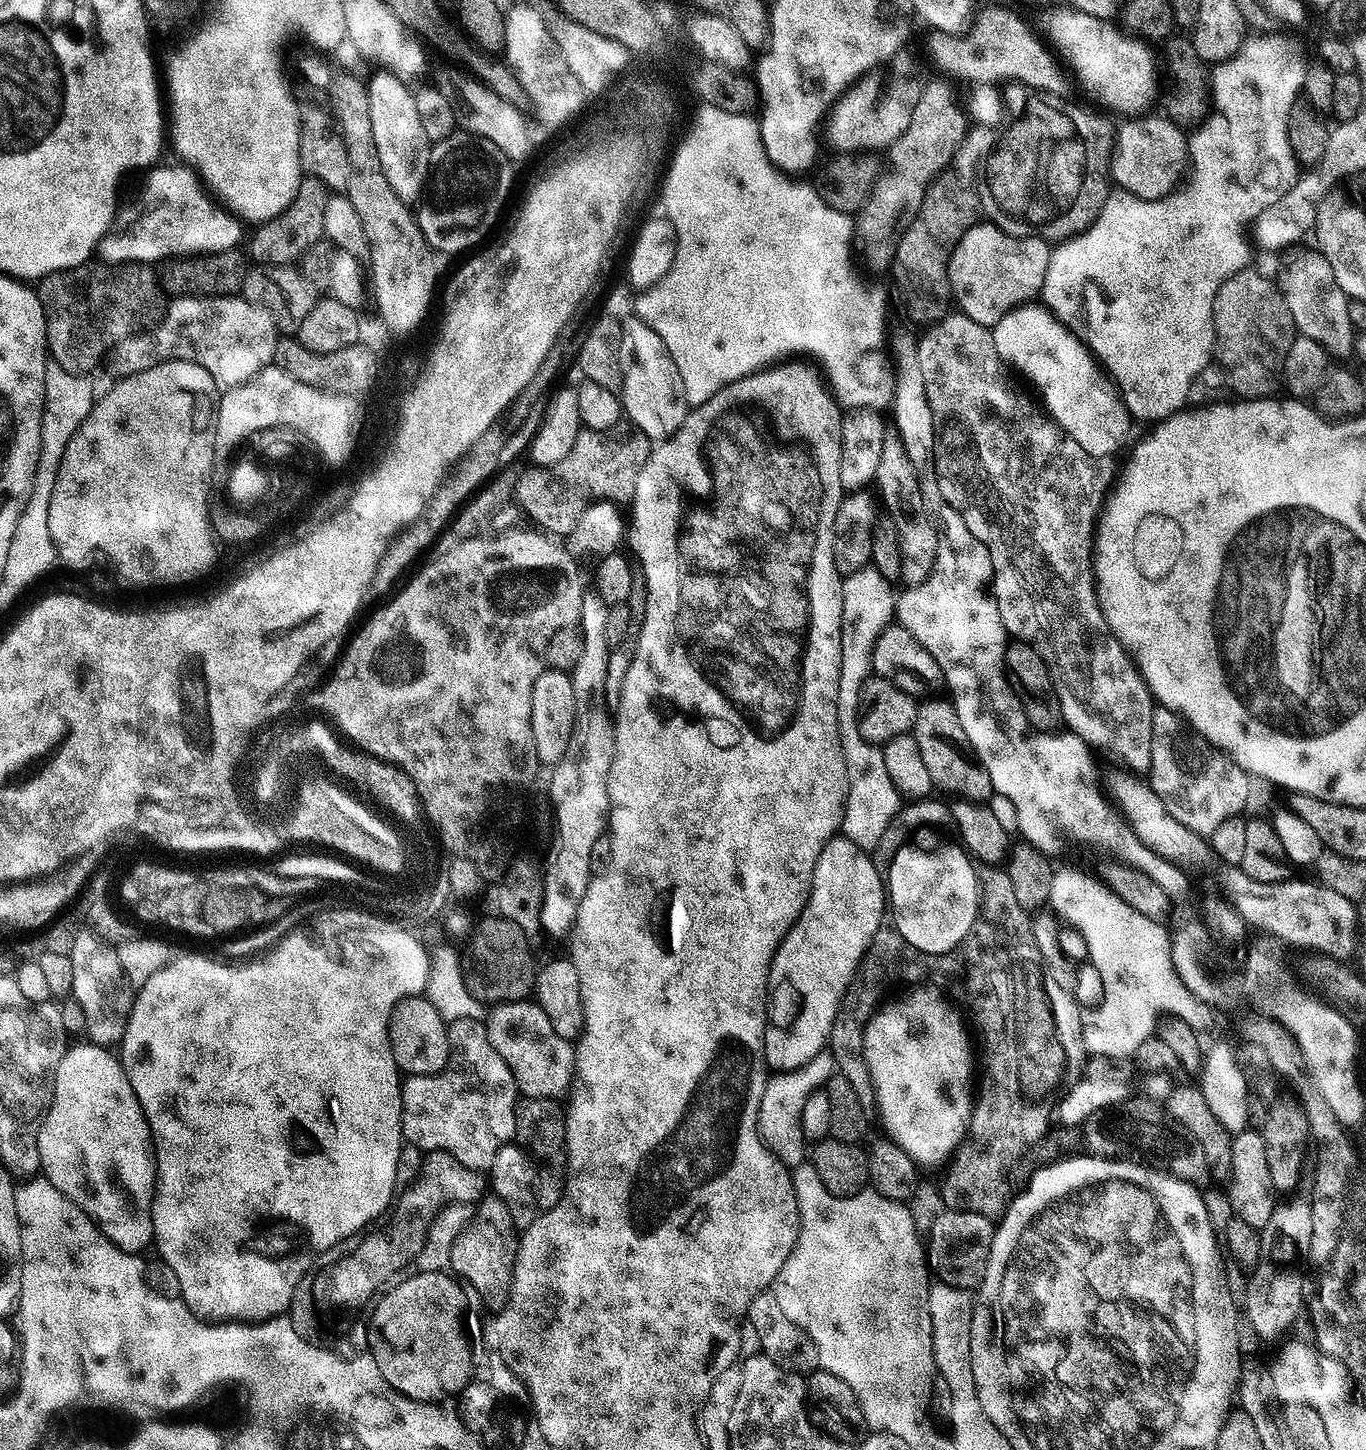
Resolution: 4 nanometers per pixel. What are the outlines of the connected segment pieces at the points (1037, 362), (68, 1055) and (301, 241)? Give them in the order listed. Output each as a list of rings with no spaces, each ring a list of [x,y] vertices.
[[[1036,302],[1021,304],[992,328],[994,346],[1005,365],[1016,367],[1040,391],[1039,399],[1047,415],[1059,424],[1060,431],[1074,438],[1093,458],[1115,457],[1115,452],[1127,442],[1128,431],[1134,427],[1132,416],[1092,349],[1056,315]]]
[[[93,1042],[86,1044],[74,1043],[67,1049],[62,1062],[58,1062],[58,1070],[54,1078],[54,1090],[52,1091],[52,1105],[44,1115],[44,1121],[40,1124],[38,1132],[38,1154],[40,1155],[40,1172],[43,1179],[49,1180],[74,1206],[81,1208],[95,1224],[100,1227],[106,1238],[114,1242],[124,1252],[144,1254],[147,1248],[151,1249],[154,1244],[154,1222],[152,1221],[152,1200],[156,1196],[156,1154],[152,1147],[152,1131],[146,1122],[146,1114],[138,1102],[138,1094],[134,1094],[134,1086],[130,1086],[130,1078],[126,1078],[124,1065],[115,1055],[112,1056],[107,1047],[100,1047]]]
[[[305,175],[290,206],[286,206],[282,214],[278,214],[272,220],[263,221],[257,227],[260,229],[252,236],[253,261],[261,264],[291,265],[299,261],[300,257],[313,246],[319,245],[316,243],[324,236],[324,215],[329,195],[329,189],[325,188],[321,180]]]

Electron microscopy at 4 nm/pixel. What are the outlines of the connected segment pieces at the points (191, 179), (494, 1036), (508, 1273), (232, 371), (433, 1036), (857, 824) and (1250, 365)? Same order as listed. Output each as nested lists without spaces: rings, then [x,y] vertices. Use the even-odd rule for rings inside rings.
[[[153,166],[147,169],[144,185],[140,188],[140,196],[148,200],[145,204],[132,204],[129,208],[121,207],[115,213],[114,223],[100,239],[98,256],[106,264],[146,264],[155,265],[161,260],[170,260],[174,256],[195,256],[205,252],[226,252],[237,247],[237,219],[225,212],[215,203],[208,202],[209,197],[201,188],[195,175],[184,166],[176,168],[160,168]]]
[[[535,999],[505,1000],[503,1004],[491,1005],[486,1012],[486,1027],[490,1046],[502,1054],[502,1062],[510,1066],[517,1089],[525,1097],[560,1098],[571,1089],[576,1066],[573,1041],[554,1030],[546,1010]]]
[[[495,1194],[485,1195],[484,1199],[473,1207],[470,1222],[464,1227],[462,1234],[458,1234],[458,1242],[454,1242],[451,1271],[471,1289],[474,1296],[476,1291],[477,1298],[486,1307],[492,1308],[493,1313],[501,1312],[510,1298],[519,1245],[518,1230],[514,1226],[514,1218],[510,1218],[510,1210],[506,1210],[506,1202],[502,1202],[502,1198]]]
[[[243,295],[235,296],[177,296],[164,309],[164,317],[158,324],[142,332],[122,338],[107,353],[106,368],[112,378],[133,376],[142,370],[150,370],[167,360],[189,360],[202,366],[212,375],[214,382],[224,390],[236,388],[252,380],[262,369],[273,363],[276,355],[278,329],[274,318]]]
[[[426,995],[403,996],[388,1019],[388,1041],[394,1062],[408,1076],[429,1076],[448,1065],[448,1024]]]
[[[847,722],[841,723],[840,745],[844,751],[848,775],[848,797],[844,803],[843,835],[853,840],[859,848],[879,849],[880,839],[902,807],[901,794],[894,786],[894,782],[890,782],[890,773],[886,770],[883,751],[877,745],[866,742],[862,738],[859,727],[852,725],[851,728]]]
[[[1248,266],[1234,273],[1219,287],[1215,295],[1212,321],[1215,326],[1216,354],[1219,363],[1228,371],[1231,391],[1234,390],[1234,394],[1241,399],[1267,399],[1273,397],[1280,386],[1280,366],[1290,350],[1293,338],[1296,338],[1296,331],[1293,315],[1276,282],[1252,268]]]

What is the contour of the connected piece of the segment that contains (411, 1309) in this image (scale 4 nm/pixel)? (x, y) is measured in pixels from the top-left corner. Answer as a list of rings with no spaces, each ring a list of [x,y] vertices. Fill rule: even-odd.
[[[447,1271],[417,1272],[393,1283],[375,1301],[367,1351],[390,1386],[415,1400],[440,1402],[443,1396],[455,1397],[474,1379],[472,1344],[464,1329],[467,1295],[465,1285]]]

